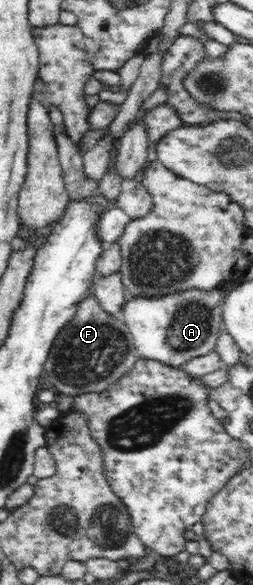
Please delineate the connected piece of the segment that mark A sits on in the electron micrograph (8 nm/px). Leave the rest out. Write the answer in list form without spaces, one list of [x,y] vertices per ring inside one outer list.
[[[191,289],[156,297],[135,296],[128,298],[120,318],[131,332],[139,357],[179,368],[194,357],[207,355],[216,349],[222,331],[223,299],[225,295],[221,295],[218,289],[211,292]]]

